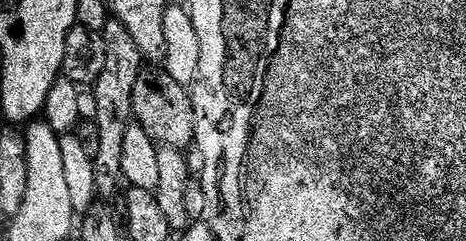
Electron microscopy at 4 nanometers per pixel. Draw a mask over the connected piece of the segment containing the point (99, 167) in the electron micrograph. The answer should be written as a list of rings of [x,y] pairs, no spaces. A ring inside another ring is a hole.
[[[110,22],[102,32],[102,36],[106,42],[108,57],[104,64],[104,73],[100,73],[100,81],[96,81],[92,88],[96,101],[96,115],[92,123],[93,126],[98,126],[98,151],[96,147],[93,156],[98,194],[103,200],[110,201],[118,191],[118,183],[123,182],[124,133],[132,125],[134,114],[132,93],[136,89],[136,81],[144,70],[144,56],[140,53],[140,49],[136,49],[132,33],[128,33],[128,29],[124,29],[124,25],[120,22]]]

